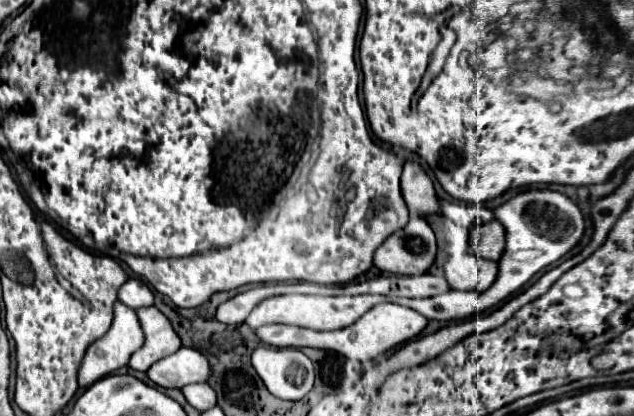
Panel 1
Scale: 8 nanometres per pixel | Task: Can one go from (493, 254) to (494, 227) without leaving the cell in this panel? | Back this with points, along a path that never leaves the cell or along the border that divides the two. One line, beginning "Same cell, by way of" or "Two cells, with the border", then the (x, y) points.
Same cell, by way of (498, 241)

